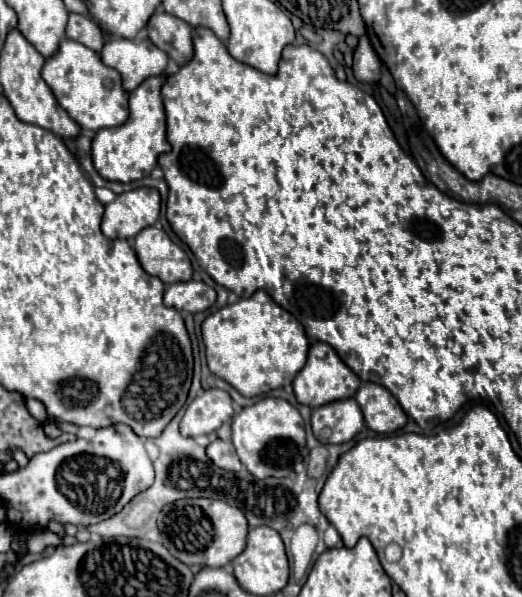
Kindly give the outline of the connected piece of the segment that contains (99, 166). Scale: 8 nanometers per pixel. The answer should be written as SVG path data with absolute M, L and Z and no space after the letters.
M151 76L139 88L129 92L129 118L125 124L115 128L99 130L91 144L93 166L101 178L111 182L133 182L149 176L157 166L157 158L163 152L169 152L171 146L165 136L165 110L161 100L161 86L165 76Z

